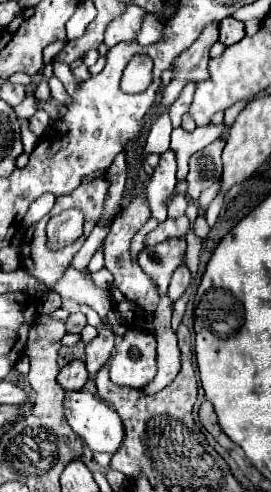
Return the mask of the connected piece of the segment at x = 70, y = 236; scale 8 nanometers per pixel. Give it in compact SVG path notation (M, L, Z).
M68 209L48 221L48 247L58 250L72 244L82 235L82 223L84 217L76 209Z

